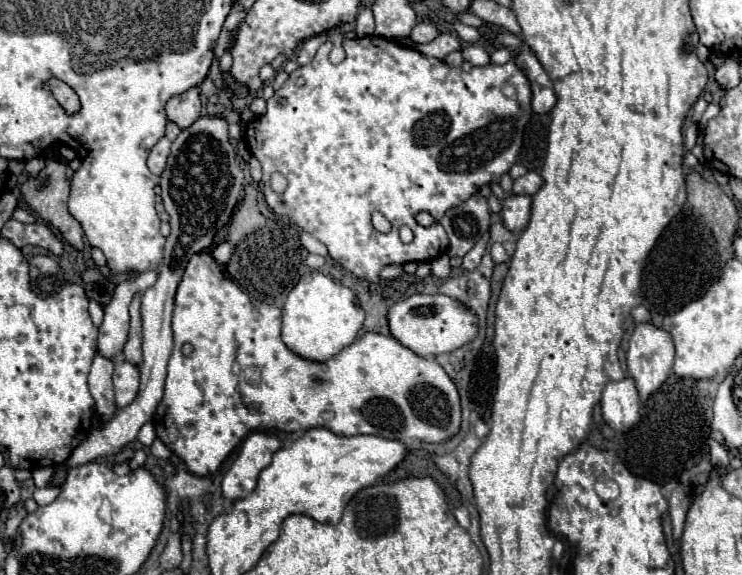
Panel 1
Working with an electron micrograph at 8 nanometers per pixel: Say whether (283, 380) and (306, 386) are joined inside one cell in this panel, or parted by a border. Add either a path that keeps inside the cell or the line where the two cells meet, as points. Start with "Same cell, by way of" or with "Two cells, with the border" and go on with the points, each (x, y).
Same cell, by way of (296, 382)

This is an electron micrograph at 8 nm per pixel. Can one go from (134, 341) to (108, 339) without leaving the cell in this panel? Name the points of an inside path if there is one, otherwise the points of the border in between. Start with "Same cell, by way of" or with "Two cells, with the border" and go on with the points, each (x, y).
Two cells, with the border (122, 357), (123, 348), (128, 340), (129, 324), (131, 321), (129, 306), (132, 299), (137, 294), (141, 294)

